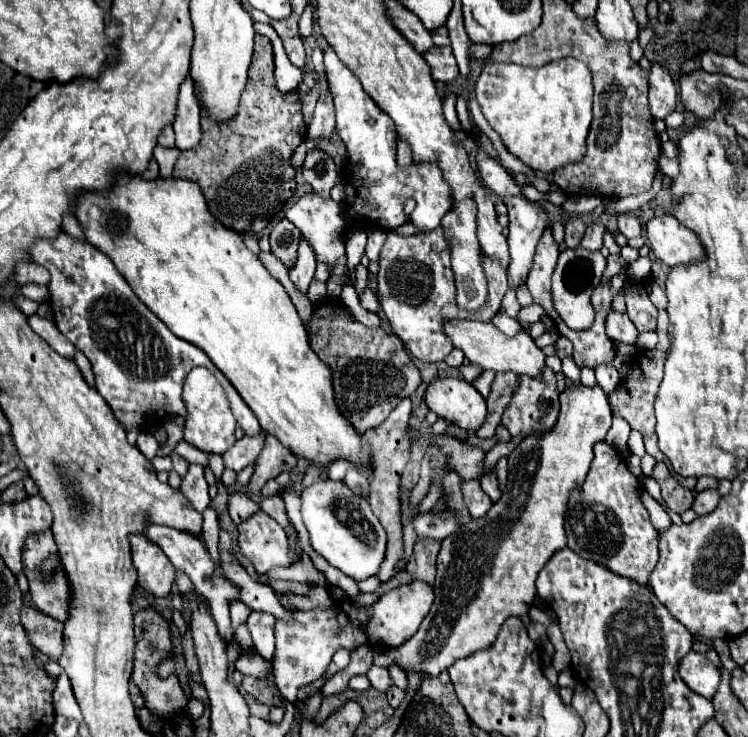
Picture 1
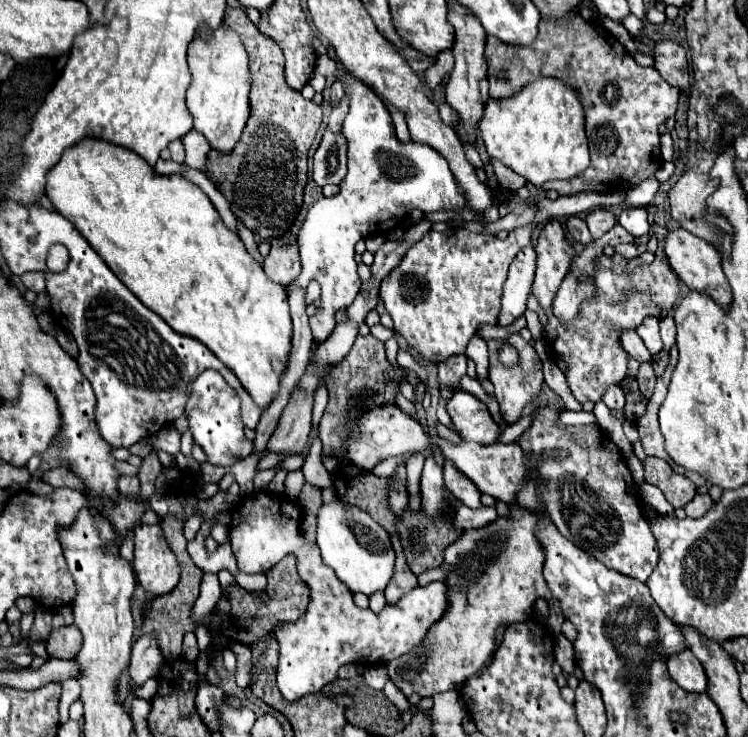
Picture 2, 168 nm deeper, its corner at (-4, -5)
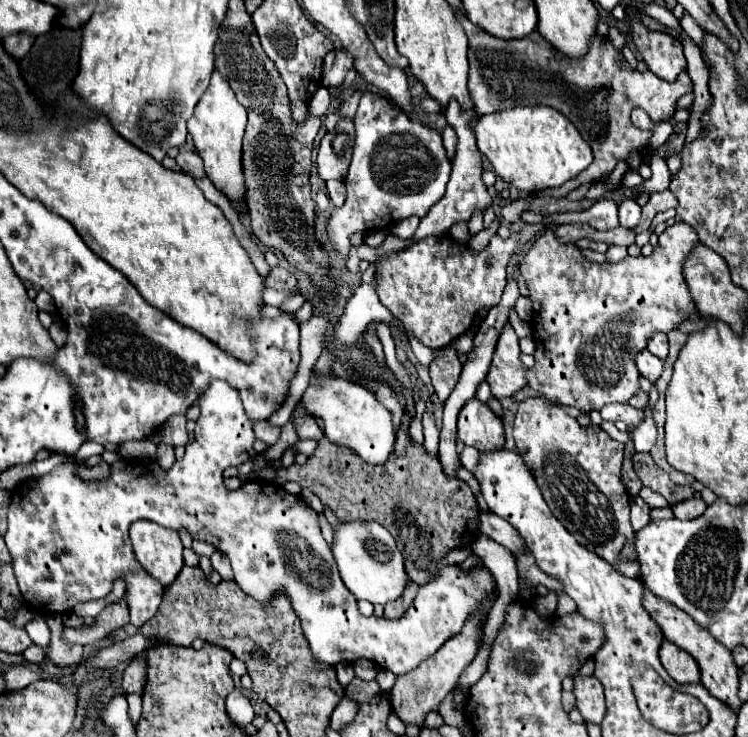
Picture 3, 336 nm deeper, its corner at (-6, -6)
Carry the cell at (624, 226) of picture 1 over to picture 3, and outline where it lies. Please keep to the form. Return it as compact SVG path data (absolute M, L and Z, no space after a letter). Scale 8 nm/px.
M625 198L619 204L619 224L625 228L635 228L641 218L641 206L635 202L635 198Z

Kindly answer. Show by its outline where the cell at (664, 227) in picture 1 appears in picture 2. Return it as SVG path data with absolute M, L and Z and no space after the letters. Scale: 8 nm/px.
M675 227L675 229L669 229L665 233L663 251L665 251L667 261L673 267L673 271L679 275L679 279L683 279L687 283L689 289L703 291L703 293L711 295L725 309L729 307L729 301L731 301L729 285L727 285L727 279L723 275L723 269L721 269L721 257L711 243L705 243L703 239L695 237L693 233L685 231L683 227Z

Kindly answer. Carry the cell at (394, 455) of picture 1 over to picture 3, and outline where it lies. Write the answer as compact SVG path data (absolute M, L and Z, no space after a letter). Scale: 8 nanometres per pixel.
M409 584L409 586L405 588L405 592L401 594L401 598L399 598L399 600L385 604L385 618L393 620L393 618L403 616L403 614L405 614L405 610L411 606L411 602L413 602L413 598L415 598L417 590L419 590L419 586L417 586L417 584Z

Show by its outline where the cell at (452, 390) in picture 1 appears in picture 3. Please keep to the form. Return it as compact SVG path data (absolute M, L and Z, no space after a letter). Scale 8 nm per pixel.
M477 398L467 402L459 412L457 436L465 446L473 446L479 452L495 452L505 444L501 418Z

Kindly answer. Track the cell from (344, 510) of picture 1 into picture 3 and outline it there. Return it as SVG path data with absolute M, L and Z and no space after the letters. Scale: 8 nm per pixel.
M343 522L335 532L333 556L337 560L341 578L345 586L361 600L369 600L371 604L387 604L397 600L405 586L409 584L409 576L403 566L403 556L393 540L393 536L377 522Z

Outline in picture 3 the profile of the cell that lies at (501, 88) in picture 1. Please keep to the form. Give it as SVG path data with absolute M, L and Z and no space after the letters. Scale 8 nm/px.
M519 106L495 114L485 114L475 126L475 140L479 152L493 164L495 174L523 192L539 192L561 186L563 182L573 180L579 172L583 172L593 160L591 146L581 138L579 130L561 112L549 106Z

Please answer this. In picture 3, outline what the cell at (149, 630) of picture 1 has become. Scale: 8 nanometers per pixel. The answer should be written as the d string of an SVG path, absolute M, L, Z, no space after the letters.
M139 654L123 672L123 690L125 694L141 694L145 686L145 654Z

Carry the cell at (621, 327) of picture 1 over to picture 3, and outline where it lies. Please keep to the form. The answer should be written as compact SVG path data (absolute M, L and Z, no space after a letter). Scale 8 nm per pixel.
M649 350L639 352L635 360L637 360L637 368L639 368L641 376L647 378L651 384L655 384L657 378L661 376L661 372L663 372L663 360L655 358Z

